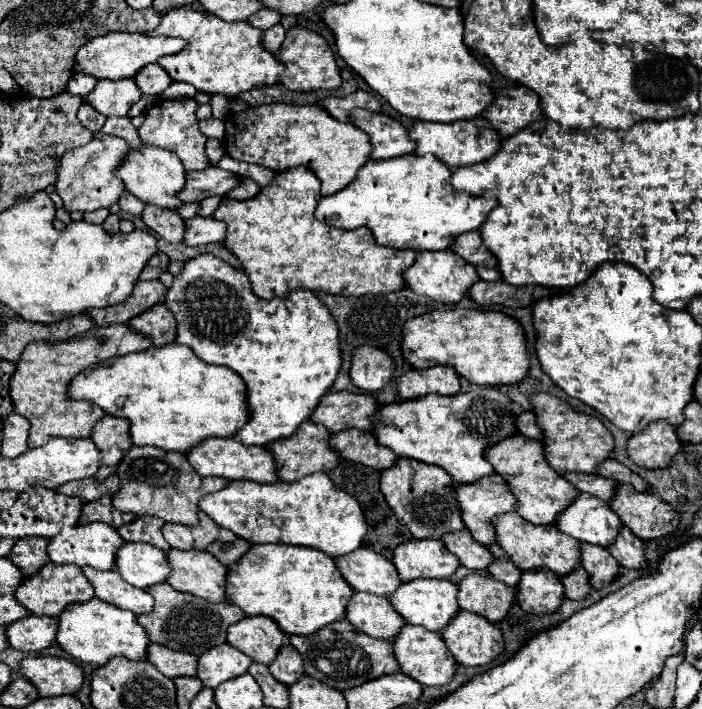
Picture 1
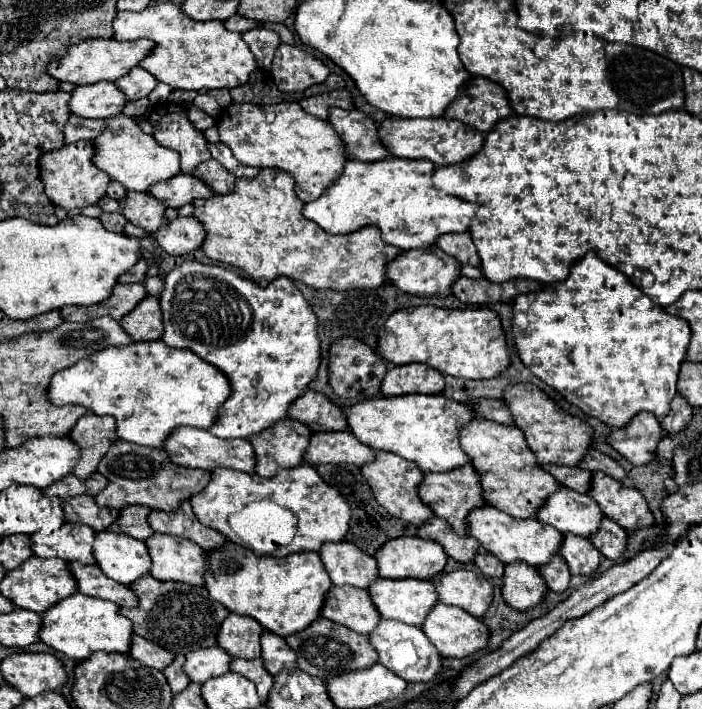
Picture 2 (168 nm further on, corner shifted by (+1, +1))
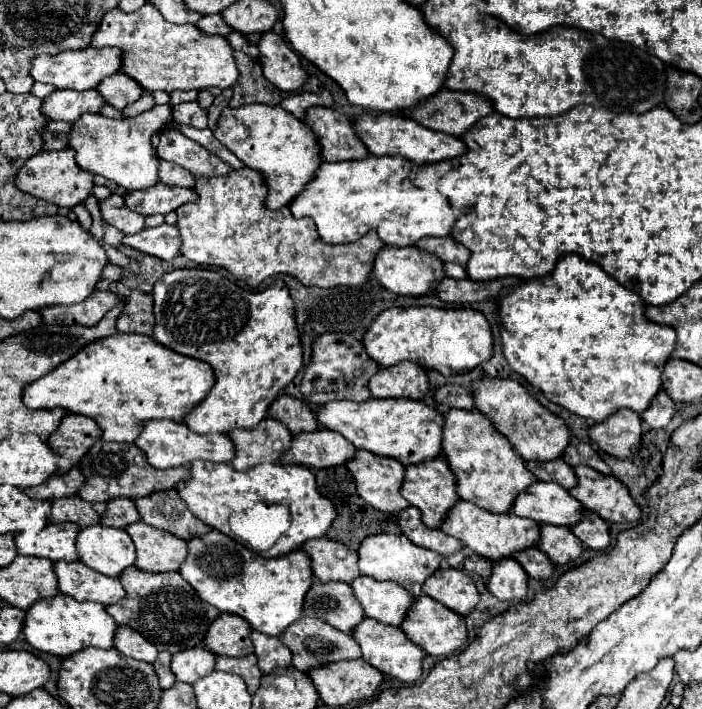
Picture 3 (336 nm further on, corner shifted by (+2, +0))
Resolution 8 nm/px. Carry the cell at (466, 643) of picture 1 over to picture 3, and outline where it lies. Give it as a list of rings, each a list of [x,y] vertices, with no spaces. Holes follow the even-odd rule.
[[[420,595],[420,597],[414,599],[414,607],[406,615],[400,629],[406,633],[406,637],[412,643],[422,647],[422,651],[428,653],[428,655],[446,657],[446,655],[452,655],[452,653],[460,651],[468,643],[468,629],[466,629],[464,617],[450,611],[448,607],[444,607],[442,603],[438,603],[436,599],[426,597],[426,595]]]

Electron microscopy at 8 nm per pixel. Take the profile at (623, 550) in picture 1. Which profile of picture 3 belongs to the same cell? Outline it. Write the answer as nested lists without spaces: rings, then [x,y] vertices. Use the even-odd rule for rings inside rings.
[[[584,511],[584,519],[580,519],[578,525],[576,525],[576,529],[572,527],[572,531],[590,549],[602,551],[602,549],[606,549],[610,545],[608,523],[602,517],[594,515],[592,511]]]

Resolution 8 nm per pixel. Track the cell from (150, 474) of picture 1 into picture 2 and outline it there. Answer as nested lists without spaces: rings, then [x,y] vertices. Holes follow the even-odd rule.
[[[117,440],[111,446],[111,450],[99,462],[97,470],[107,476],[109,484],[103,492],[99,492],[95,496],[95,502],[99,506],[107,506],[107,508],[115,508],[115,510],[121,510],[121,508],[133,506],[133,504],[141,504],[151,510],[161,510],[161,512],[171,514],[181,508],[181,502],[189,500],[193,494],[203,492],[211,480],[209,472],[191,470],[185,466],[173,464],[163,448],[151,450],[147,446],[139,446],[139,444],[131,444],[131,442],[123,442],[123,440]]]

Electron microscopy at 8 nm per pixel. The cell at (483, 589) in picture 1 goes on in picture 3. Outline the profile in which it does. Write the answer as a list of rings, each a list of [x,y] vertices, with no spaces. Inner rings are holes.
[[[438,569],[424,581],[422,593],[440,601],[458,615],[470,613],[480,597],[472,577],[460,569]]]

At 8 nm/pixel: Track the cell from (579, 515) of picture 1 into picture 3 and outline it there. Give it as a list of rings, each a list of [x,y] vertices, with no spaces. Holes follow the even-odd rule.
[[[536,481],[514,499],[510,513],[534,519],[536,523],[572,527],[582,517],[582,509],[582,503],[564,487],[558,487],[558,483]]]

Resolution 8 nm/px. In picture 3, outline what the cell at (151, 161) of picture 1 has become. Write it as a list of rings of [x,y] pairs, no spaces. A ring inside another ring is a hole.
[[[156,105],[152,111],[146,111],[144,115],[138,115],[134,119],[108,119],[98,113],[86,113],[82,115],[82,119],[76,119],[72,123],[68,147],[76,151],[76,163],[84,171],[116,181],[120,187],[128,191],[146,189],[150,185],[156,185],[158,181],[166,185],[194,187],[194,179],[190,171],[174,163],[160,161],[150,145],[152,135],[162,131],[170,119],[172,119],[172,111],[168,105]]]

